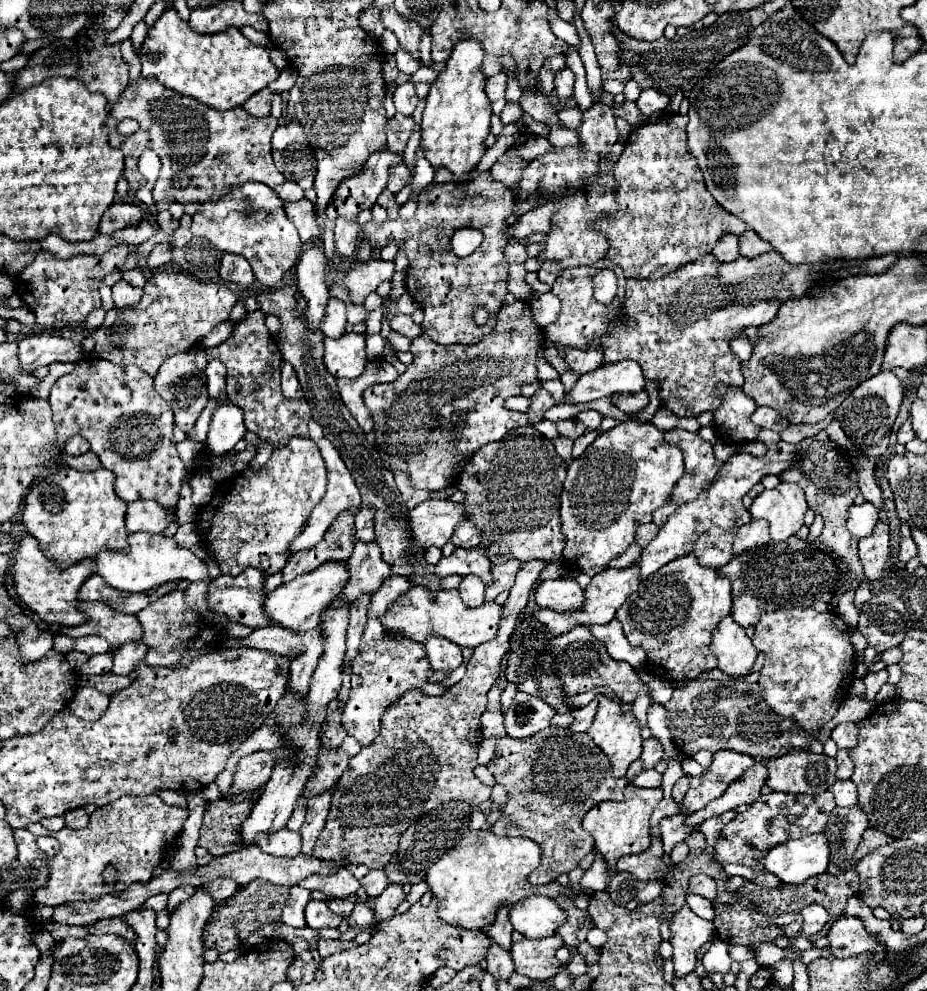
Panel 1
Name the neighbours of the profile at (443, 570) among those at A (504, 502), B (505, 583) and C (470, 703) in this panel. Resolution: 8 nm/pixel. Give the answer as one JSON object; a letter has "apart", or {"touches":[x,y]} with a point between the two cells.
{"A":{"touches":[487,554]},"B":{"touches":[492,576]},"C":"apart"}

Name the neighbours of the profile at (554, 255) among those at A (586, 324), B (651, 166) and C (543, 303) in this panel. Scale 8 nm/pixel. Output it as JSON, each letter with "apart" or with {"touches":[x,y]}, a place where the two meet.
{"A":{"touches":[584,265]},"B":{"touches":[613,214]},"C":"apart"}

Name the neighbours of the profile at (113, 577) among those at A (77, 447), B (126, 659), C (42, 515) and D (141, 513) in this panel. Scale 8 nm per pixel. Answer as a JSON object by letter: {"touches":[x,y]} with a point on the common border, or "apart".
{"A":"apart","B":"apart","C":{"touches":[114,549]},"D":{"touches":[146,532]}}

